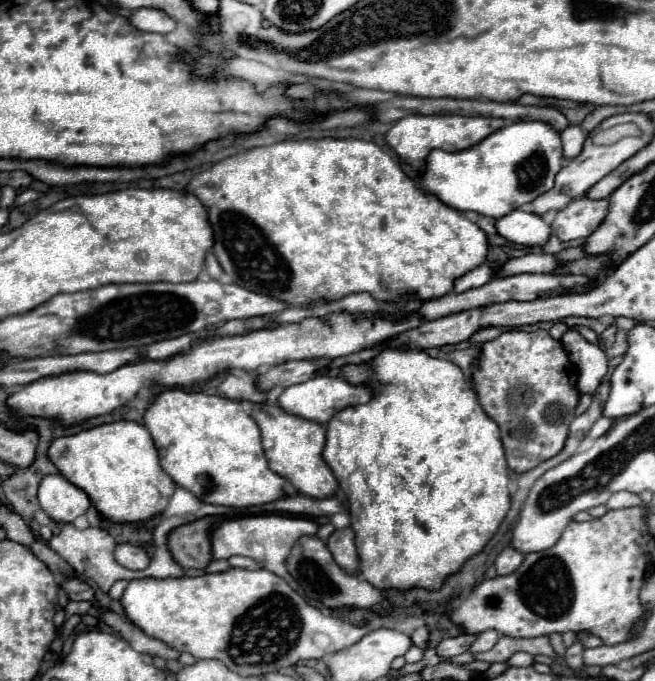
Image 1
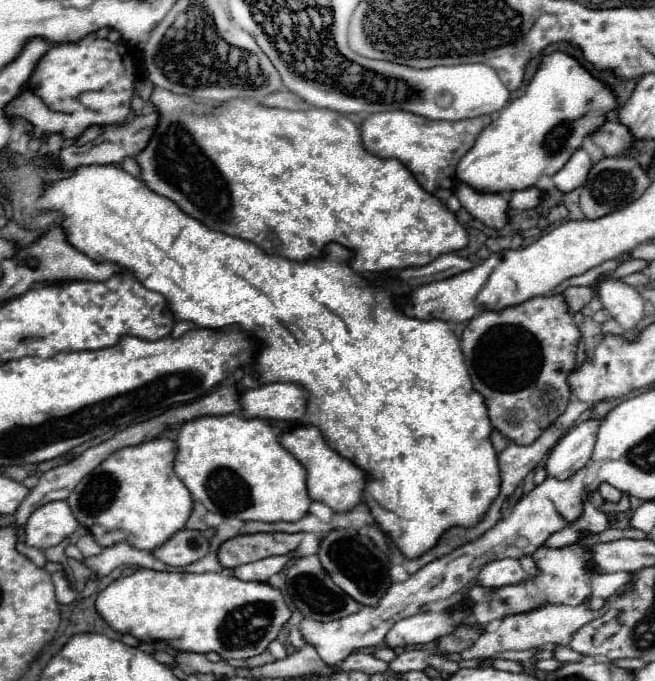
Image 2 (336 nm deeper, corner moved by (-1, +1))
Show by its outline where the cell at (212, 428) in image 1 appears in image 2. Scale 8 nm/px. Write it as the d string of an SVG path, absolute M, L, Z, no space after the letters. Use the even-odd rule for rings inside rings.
M237 415L223 417L201 417L195 421L187 421L181 425L177 437L177 457L175 457L175 473L191 491L195 501L201 501L211 513L223 517L235 517L241 521L299 521L305 517L311 499L307 495L307 471L305 467L277 441L277 435L271 427L261 419L243 419Z

